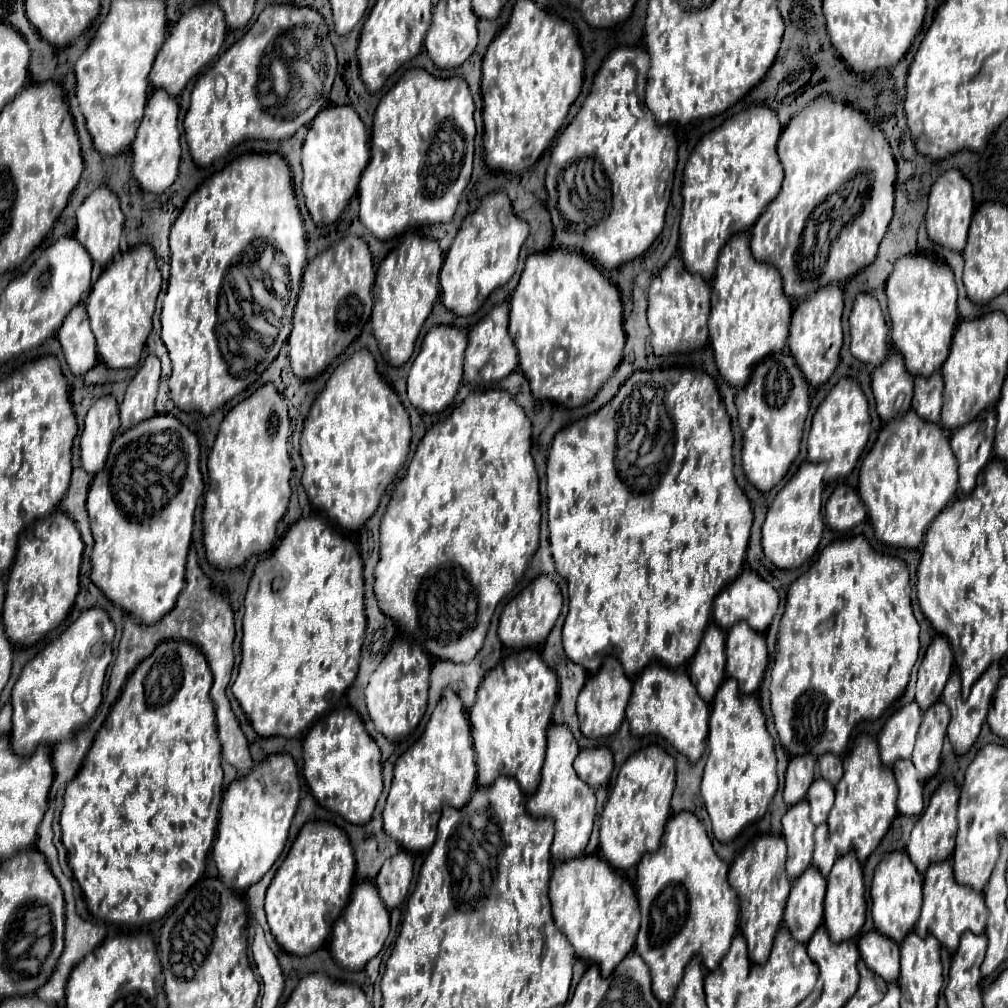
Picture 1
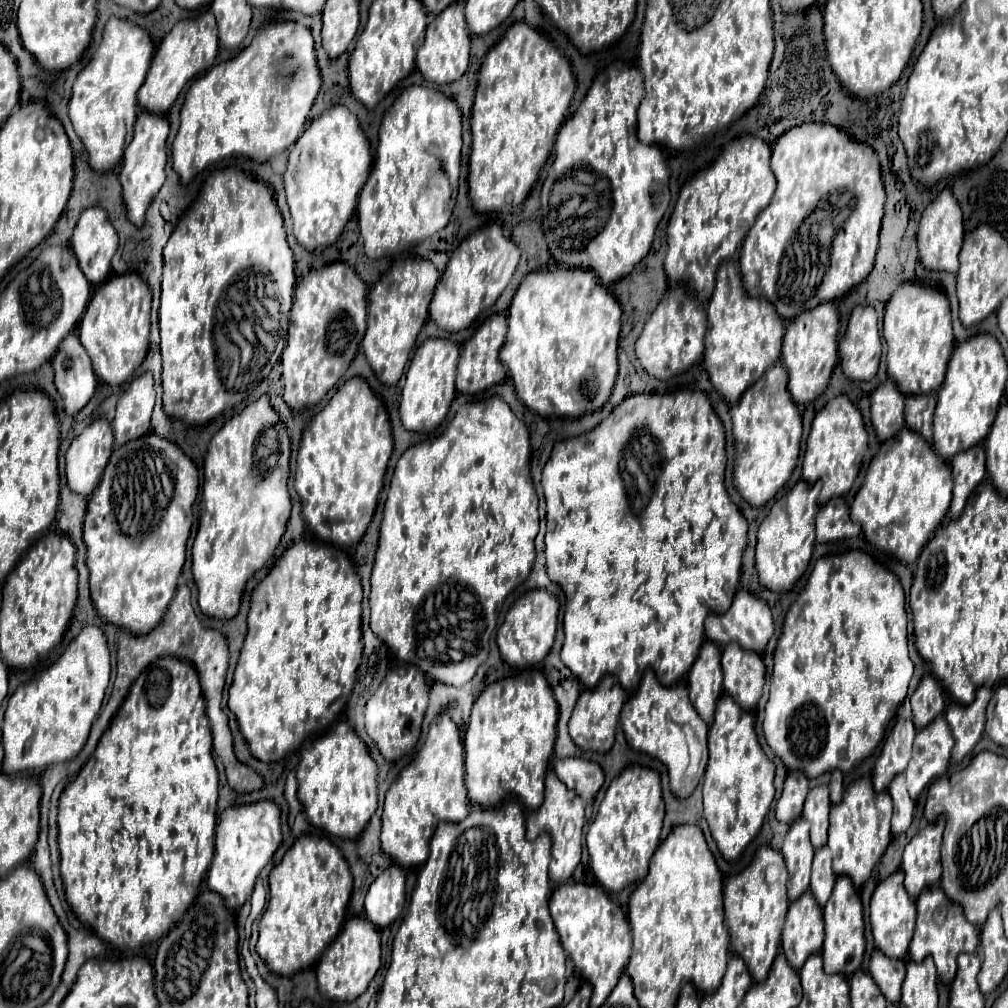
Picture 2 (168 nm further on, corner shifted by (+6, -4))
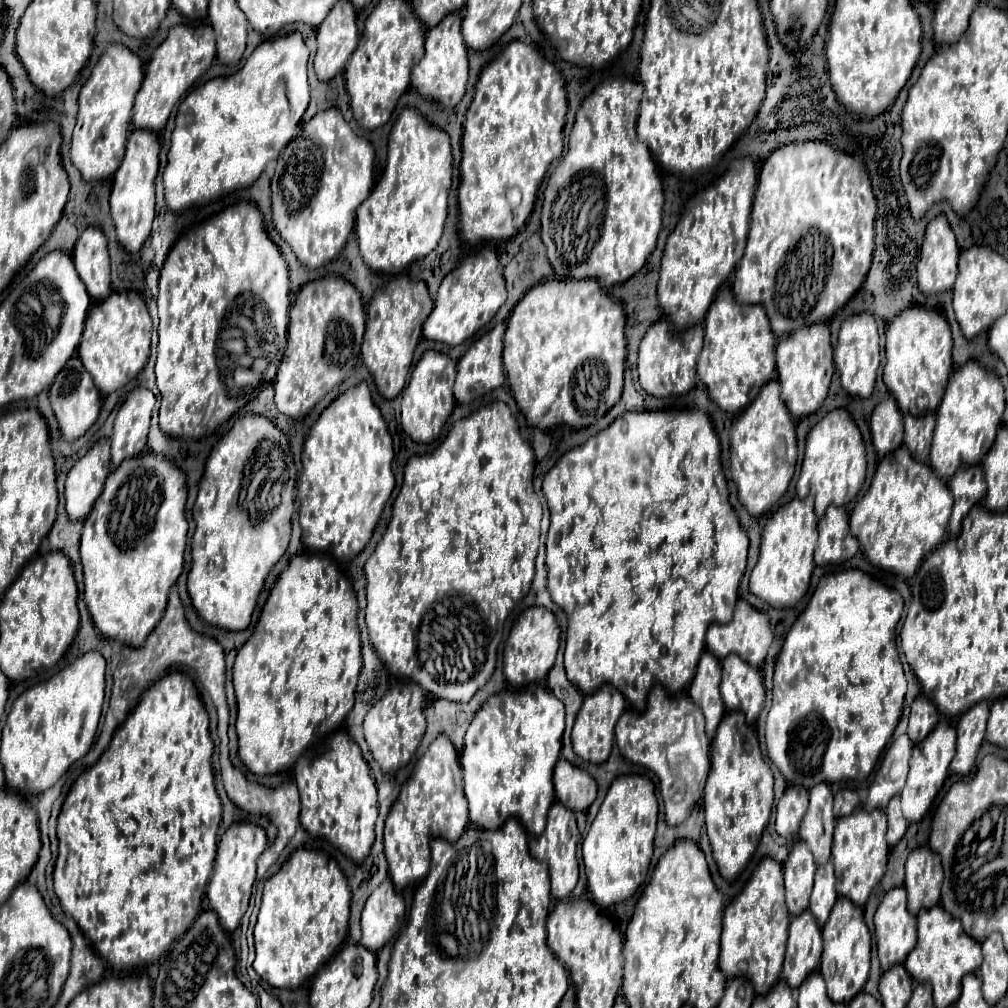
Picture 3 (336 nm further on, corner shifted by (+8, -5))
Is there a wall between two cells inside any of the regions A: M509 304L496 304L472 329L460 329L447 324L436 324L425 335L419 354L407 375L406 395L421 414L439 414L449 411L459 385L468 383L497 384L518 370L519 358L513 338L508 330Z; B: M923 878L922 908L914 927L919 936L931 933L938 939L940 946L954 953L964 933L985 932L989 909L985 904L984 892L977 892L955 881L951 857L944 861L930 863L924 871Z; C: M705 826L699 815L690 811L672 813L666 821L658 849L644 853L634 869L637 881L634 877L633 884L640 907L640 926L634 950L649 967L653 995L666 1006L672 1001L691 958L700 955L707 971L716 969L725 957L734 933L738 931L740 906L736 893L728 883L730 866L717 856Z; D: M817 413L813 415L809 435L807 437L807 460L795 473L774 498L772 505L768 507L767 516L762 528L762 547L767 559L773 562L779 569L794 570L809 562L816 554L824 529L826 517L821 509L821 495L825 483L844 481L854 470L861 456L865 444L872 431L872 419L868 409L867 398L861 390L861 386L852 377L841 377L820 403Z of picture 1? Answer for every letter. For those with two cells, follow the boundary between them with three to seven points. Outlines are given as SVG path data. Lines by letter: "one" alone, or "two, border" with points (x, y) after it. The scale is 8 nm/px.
A: two, border (468, 330), (467, 345), (463, 354), (464, 382)
B: one
C: one
D: two, border (807, 460), (810, 462), (821, 461), (825, 465), (823, 474), (825, 482)

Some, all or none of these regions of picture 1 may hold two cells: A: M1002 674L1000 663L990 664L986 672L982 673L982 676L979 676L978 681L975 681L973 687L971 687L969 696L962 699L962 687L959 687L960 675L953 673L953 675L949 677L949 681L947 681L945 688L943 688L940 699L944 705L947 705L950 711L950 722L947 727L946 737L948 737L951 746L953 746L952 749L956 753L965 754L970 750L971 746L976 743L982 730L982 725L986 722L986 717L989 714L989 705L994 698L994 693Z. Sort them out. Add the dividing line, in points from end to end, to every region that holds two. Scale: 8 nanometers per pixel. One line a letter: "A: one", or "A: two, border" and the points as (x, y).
A: one

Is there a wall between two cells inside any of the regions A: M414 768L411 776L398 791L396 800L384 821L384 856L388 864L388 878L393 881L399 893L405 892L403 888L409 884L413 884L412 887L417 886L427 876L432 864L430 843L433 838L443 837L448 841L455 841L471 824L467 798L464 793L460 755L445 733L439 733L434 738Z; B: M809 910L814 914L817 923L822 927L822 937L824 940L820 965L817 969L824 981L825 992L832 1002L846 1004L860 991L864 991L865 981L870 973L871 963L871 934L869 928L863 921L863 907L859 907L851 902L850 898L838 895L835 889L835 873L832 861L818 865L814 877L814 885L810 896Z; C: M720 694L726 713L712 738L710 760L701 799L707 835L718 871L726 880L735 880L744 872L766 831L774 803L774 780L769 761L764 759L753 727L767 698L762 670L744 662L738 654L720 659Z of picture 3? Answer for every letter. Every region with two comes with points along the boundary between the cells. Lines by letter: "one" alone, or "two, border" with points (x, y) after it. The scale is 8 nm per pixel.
A: one
B: two, border (838, 895), (830, 911), (823, 926)
C: two, border (726, 711), (740, 709), (744, 713), (745, 719), (752, 726)

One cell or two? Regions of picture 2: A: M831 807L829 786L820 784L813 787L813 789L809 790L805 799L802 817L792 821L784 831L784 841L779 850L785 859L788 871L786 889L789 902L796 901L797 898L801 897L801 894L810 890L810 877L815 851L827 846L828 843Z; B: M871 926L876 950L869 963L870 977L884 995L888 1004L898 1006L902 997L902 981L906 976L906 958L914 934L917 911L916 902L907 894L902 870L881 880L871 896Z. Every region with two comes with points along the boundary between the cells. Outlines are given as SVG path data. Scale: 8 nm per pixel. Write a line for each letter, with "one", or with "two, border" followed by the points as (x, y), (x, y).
A: two, border (802, 815), (808, 823), (809, 839), (815, 849)
B: two, border (876, 950), (878, 949), (893, 958), (905, 958)

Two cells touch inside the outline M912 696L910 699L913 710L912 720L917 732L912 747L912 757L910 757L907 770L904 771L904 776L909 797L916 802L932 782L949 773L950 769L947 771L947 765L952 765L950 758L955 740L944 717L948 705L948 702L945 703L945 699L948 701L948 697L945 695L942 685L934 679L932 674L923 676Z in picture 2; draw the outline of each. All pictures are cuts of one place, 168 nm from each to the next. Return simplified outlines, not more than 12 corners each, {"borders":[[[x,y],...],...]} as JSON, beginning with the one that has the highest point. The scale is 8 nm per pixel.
{"borders":[[[930,673],[912,696],[917,731],[946,712],[948,697]],[[944,714],[916,732],[904,771],[913,802],[947,775],[955,740]]]}

